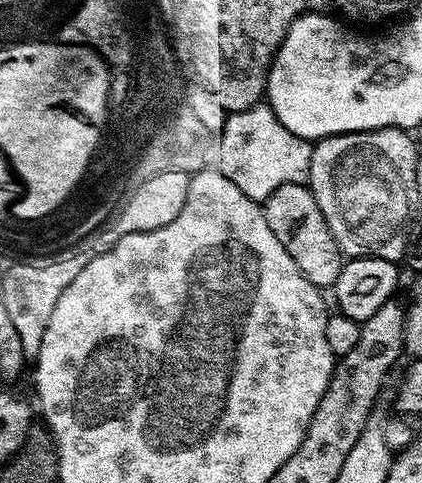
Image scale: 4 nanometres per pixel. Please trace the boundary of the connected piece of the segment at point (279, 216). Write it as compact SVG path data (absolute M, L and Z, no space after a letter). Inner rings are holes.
M285 185L276 187L272 195L264 202L268 227L284 243L284 251L292 255L296 267L313 285L333 287L344 264L344 254L339 249L313 193L306 185Z

